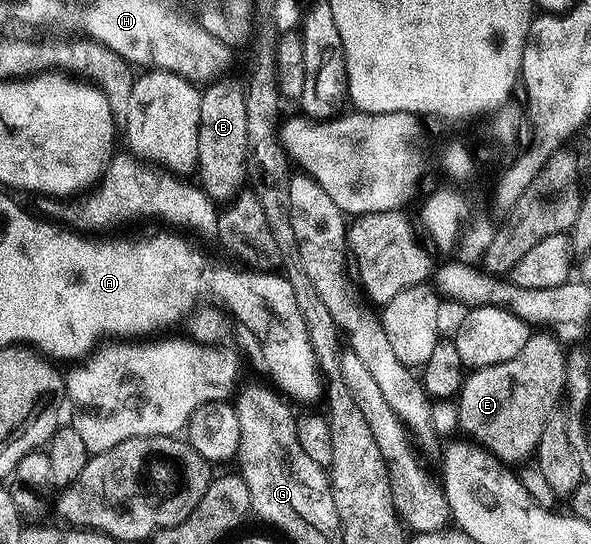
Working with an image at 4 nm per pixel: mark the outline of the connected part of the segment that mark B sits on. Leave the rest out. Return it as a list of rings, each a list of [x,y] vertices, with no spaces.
[[[231,74],[223,75],[221,78],[207,83],[202,92],[200,102],[200,122],[198,123],[198,166],[197,175],[202,175],[200,179],[201,187],[206,189],[211,200],[215,202],[226,202],[243,191],[247,183],[247,153],[248,153],[248,129],[247,129],[247,109],[246,101],[247,85],[237,80]]]

